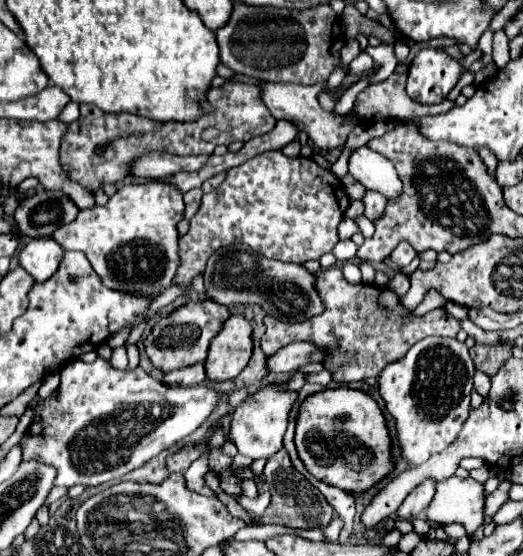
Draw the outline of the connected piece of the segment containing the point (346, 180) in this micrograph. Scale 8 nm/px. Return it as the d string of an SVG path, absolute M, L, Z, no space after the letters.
M345 174L345 176L341 178L341 184L343 184L343 188L345 188L345 192L347 192L349 198L353 198L353 200L361 200L361 198L363 198L363 192L365 192L363 184L359 184L359 182L357 182L355 178L351 178L349 174Z

